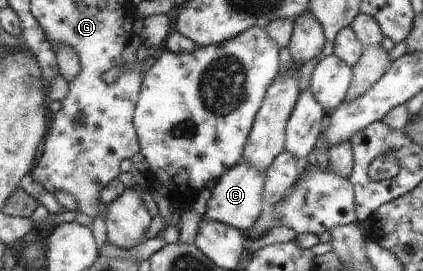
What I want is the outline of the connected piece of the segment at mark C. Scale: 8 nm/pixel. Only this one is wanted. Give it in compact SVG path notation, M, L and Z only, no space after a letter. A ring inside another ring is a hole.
M241 160L215 180L206 202L203 219L221 221L233 228L245 232L257 220L264 208L262 202L264 172L255 170L250 164Z

